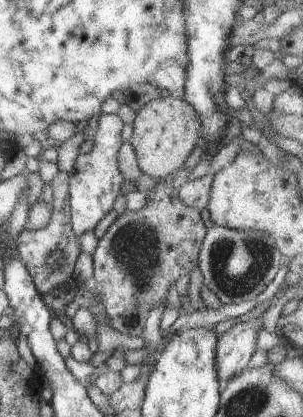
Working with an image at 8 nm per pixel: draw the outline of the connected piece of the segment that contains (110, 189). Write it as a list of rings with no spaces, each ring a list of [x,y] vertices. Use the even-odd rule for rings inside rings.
[[[102,113],[94,133],[92,150],[78,154],[73,171],[69,174],[71,224],[79,243],[80,236],[90,229],[96,229],[99,221],[112,210],[116,197],[121,193],[120,185],[125,179],[118,169],[117,153],[123,144],[120,133],[124,125],[118,114]]]

